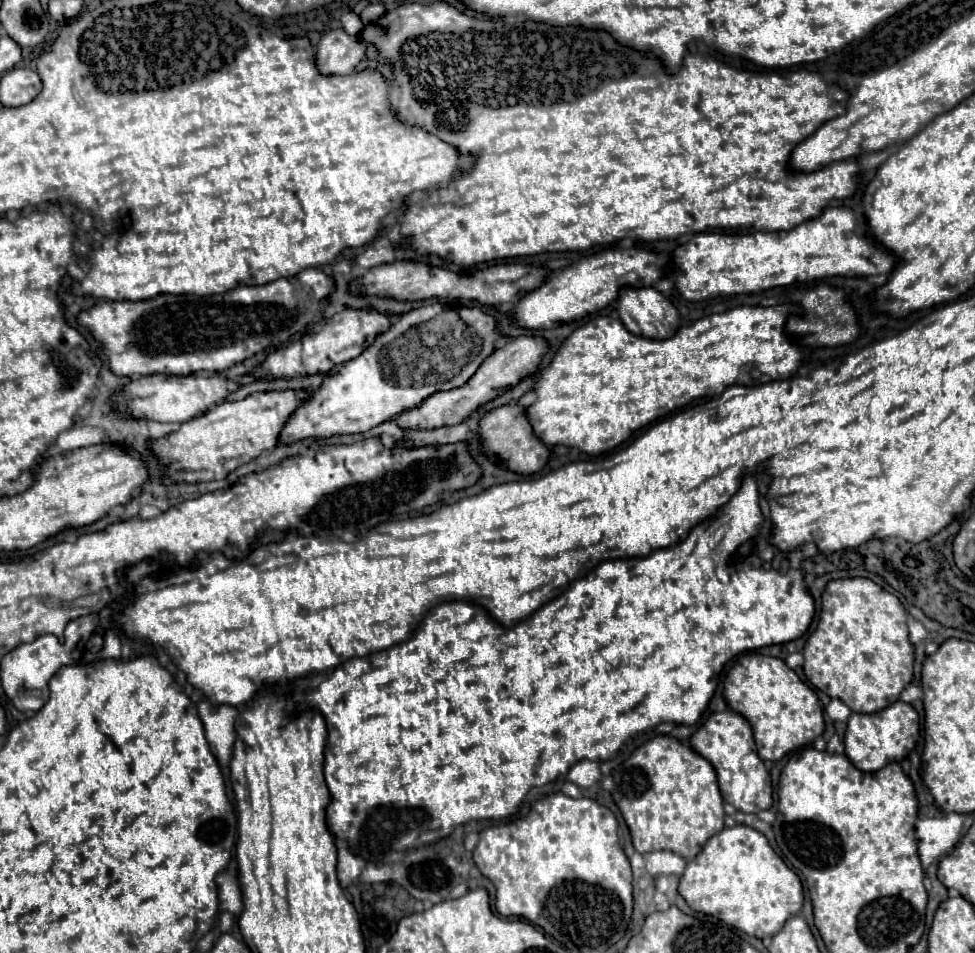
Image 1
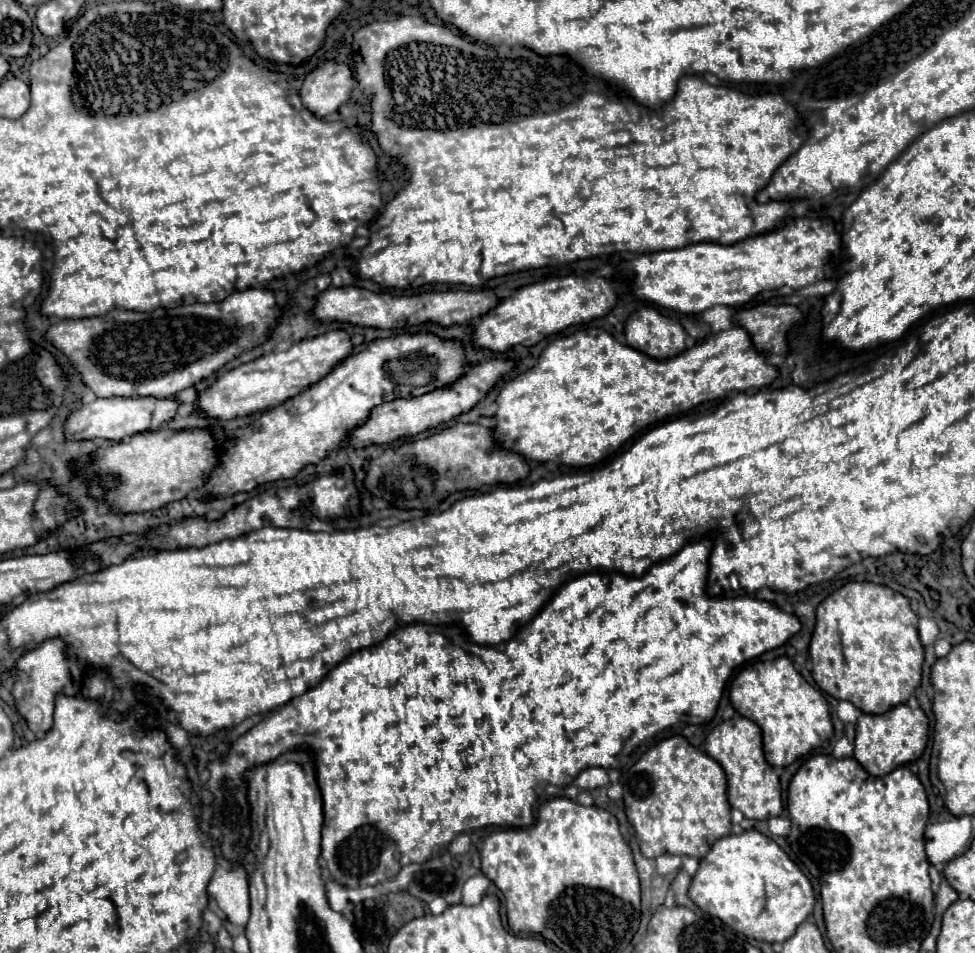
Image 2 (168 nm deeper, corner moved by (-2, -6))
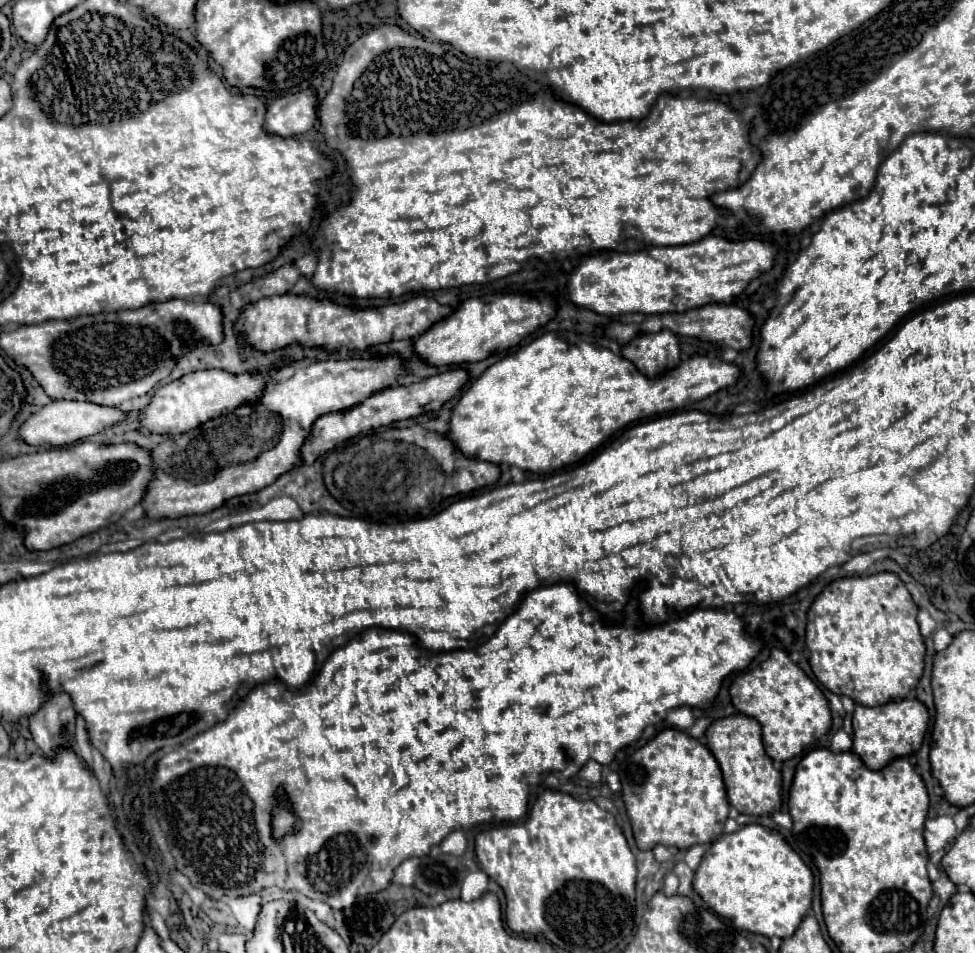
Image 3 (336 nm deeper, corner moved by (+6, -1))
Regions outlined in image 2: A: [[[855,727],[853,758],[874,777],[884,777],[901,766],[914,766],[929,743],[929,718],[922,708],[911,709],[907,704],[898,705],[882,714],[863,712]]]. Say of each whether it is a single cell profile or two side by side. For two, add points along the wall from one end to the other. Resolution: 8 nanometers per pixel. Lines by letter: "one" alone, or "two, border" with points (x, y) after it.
A: one

